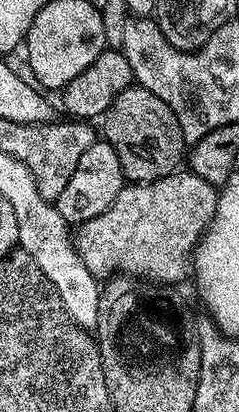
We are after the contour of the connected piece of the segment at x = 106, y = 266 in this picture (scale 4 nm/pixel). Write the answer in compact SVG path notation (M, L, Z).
M180 169L174 171L172 175L166 175L157 181L149 181L148 183L128 182L121 189L121 193L117 193L117 197L113 201L113 205L109 205L109 209L105 209L105 213L101 213L89 221L78 224L77 230L73 235L75 252L81 257L81 261L85 261L85 269L89 269L89 273L93 273L95 278L100 281L106 281L122 273L124 276L138 277L144 281L158 281L163 285L176 285L175 283L181 282L186 275L190 276L192 274L195 248L199 246L199 241L207 232L207 228L210 227L211 222L215 220L215 210L217 209L218 200L219 191L217 188L209 181L205 181L201 177L197 177L190 171L190 169Z

